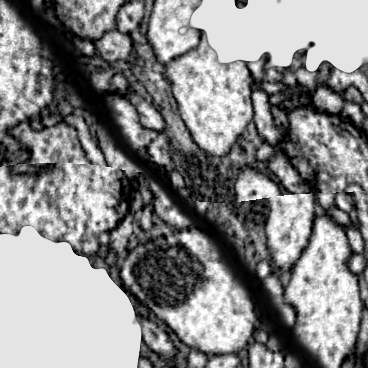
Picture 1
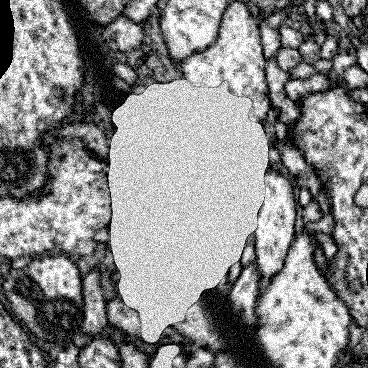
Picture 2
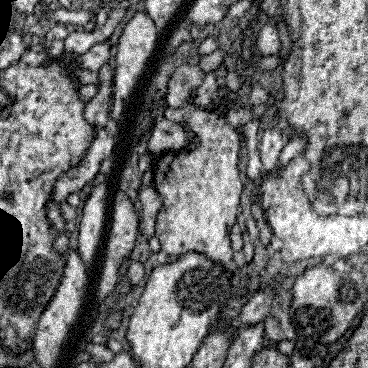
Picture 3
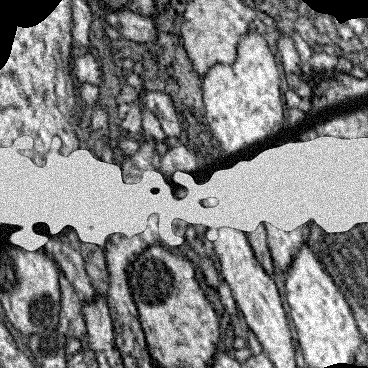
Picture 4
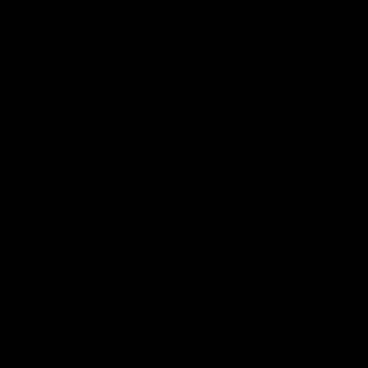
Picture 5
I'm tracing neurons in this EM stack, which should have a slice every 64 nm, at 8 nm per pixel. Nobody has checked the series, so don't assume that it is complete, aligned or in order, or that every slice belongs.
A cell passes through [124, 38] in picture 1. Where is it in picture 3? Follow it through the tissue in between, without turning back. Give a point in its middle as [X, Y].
[207, 8]

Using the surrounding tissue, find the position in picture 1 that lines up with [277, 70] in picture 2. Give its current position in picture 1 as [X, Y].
[257, 78]

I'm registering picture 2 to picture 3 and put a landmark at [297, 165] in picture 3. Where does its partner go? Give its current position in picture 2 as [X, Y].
[71, 162]

